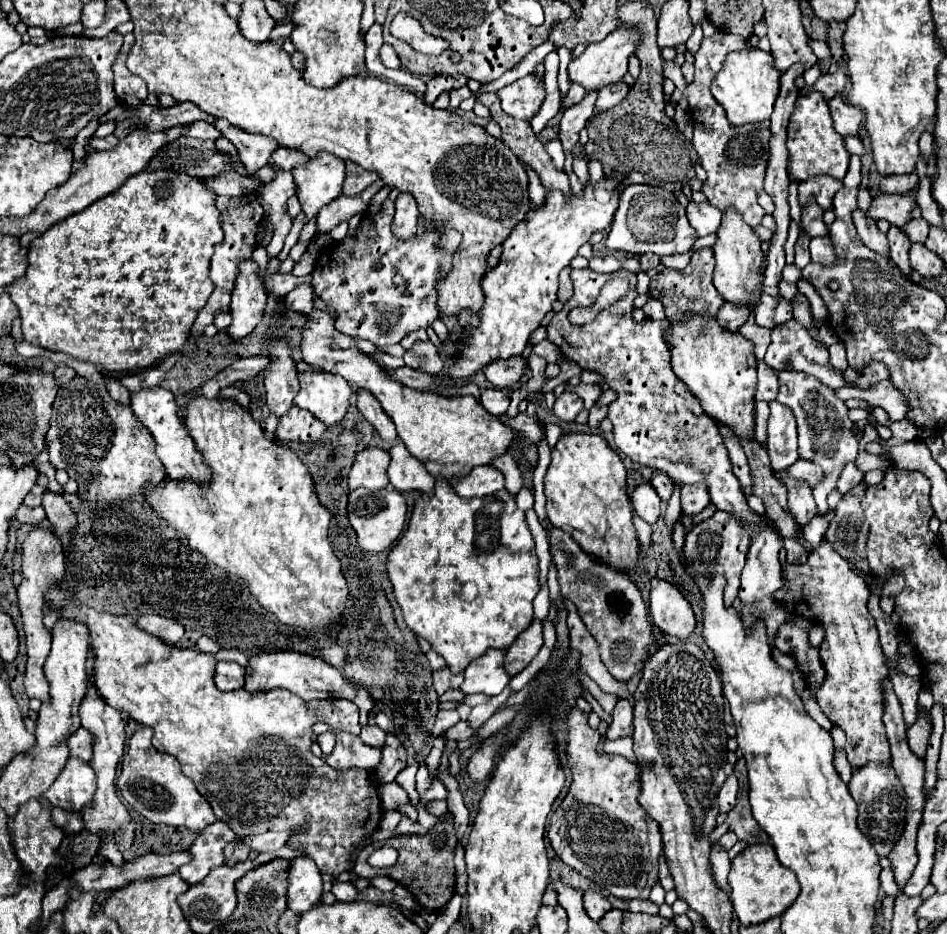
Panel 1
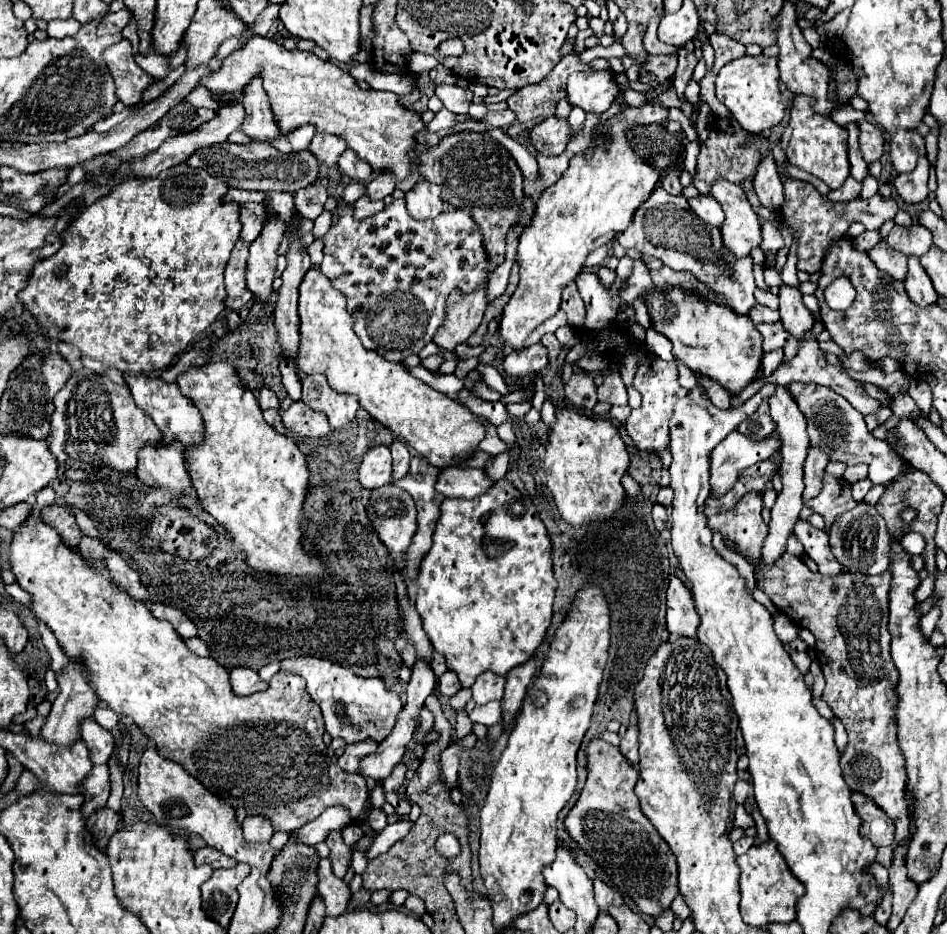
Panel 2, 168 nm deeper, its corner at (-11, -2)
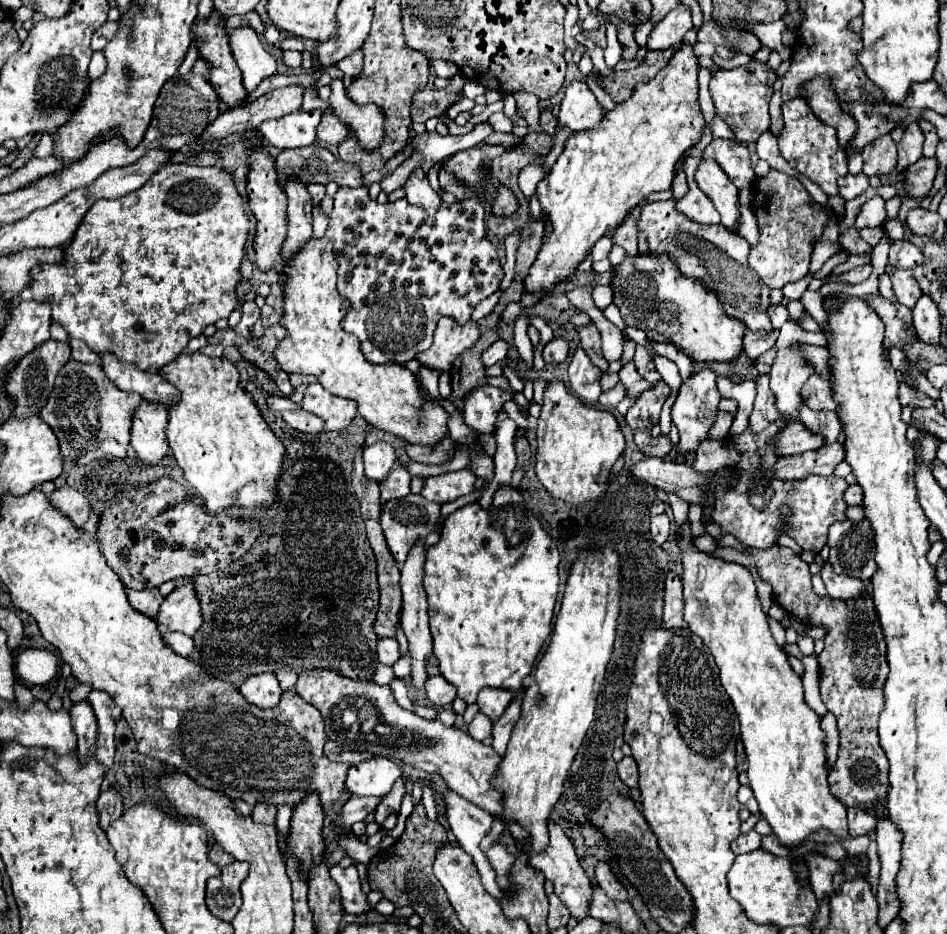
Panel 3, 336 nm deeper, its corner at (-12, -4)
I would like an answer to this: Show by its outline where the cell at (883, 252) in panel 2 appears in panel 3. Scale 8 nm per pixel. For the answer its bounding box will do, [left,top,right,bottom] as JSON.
[890,269,922,309]

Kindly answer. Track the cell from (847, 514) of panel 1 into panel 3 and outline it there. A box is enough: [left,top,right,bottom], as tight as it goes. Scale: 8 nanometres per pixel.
[828,519,876,581]

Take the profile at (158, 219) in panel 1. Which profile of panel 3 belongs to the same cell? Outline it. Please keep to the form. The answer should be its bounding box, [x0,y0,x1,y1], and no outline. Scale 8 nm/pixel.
[32,165,250,373]

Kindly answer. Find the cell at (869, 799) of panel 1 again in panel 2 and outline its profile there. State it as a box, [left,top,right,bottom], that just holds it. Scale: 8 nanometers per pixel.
[853,793,893,847]

